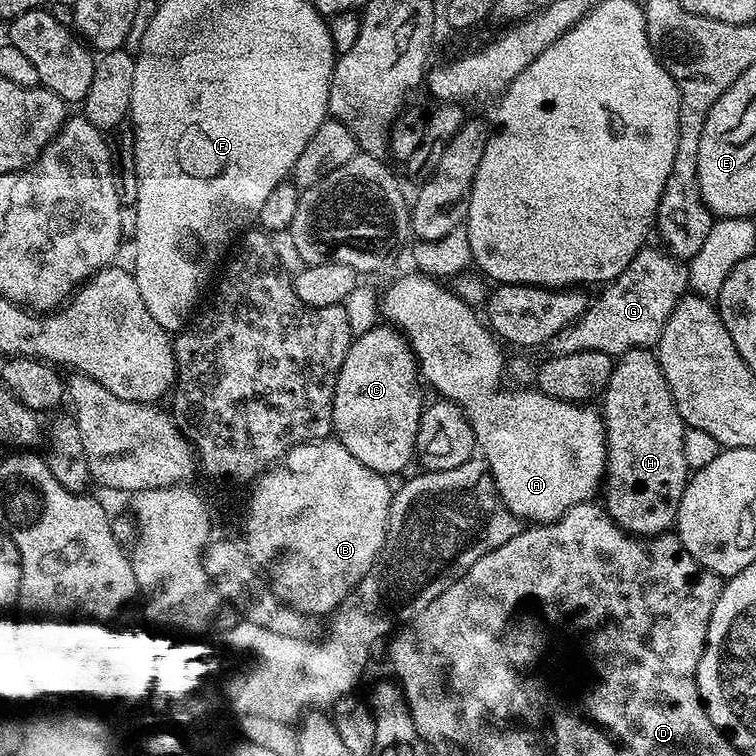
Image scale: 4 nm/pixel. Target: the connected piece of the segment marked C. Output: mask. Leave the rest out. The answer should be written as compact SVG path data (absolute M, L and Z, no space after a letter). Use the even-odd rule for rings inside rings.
M375 326L357 335L342 362L332 403L332 430L362 466L392 478L416 454L416 435L422 411L422 377L416 355L401 332L391 326Z

